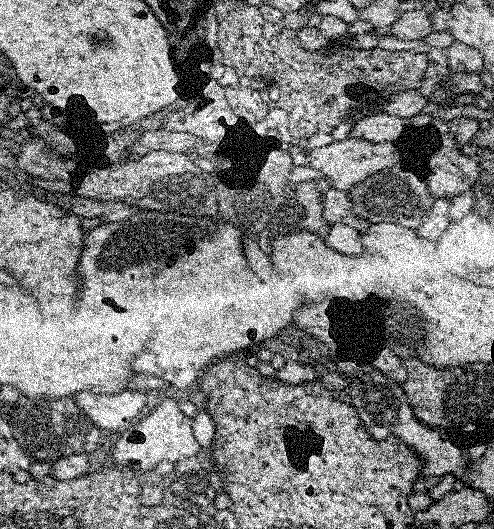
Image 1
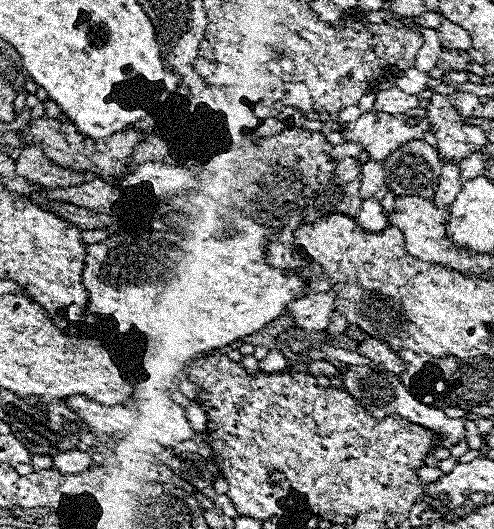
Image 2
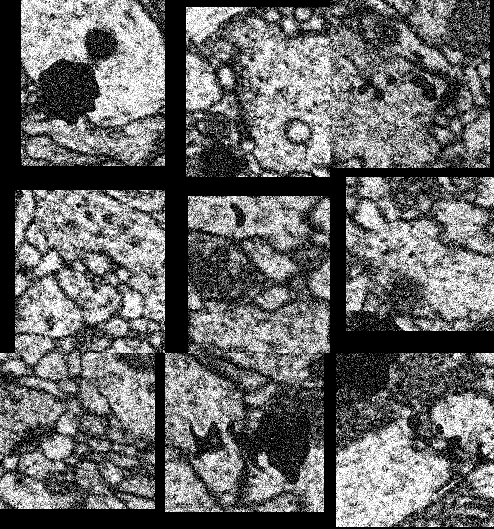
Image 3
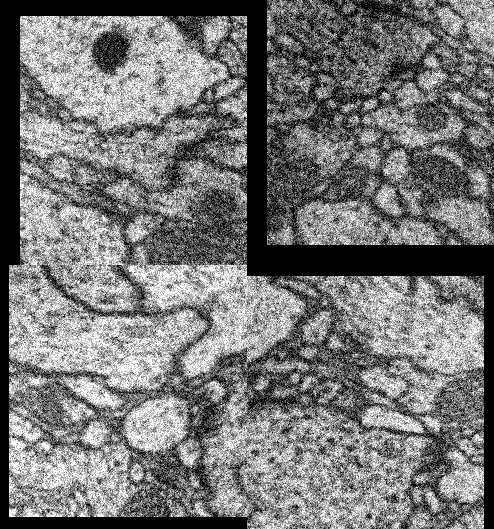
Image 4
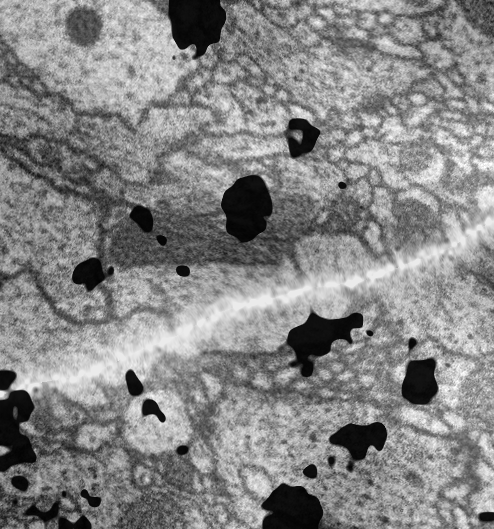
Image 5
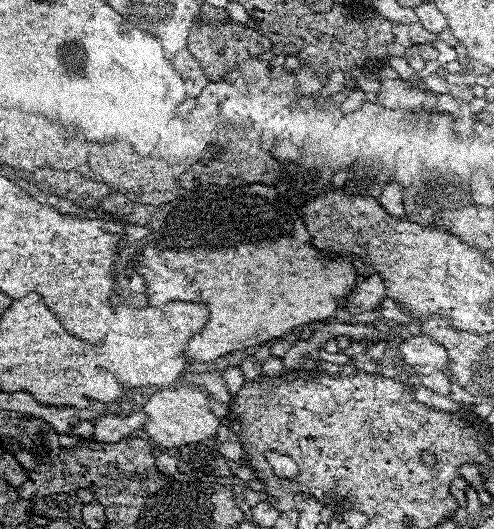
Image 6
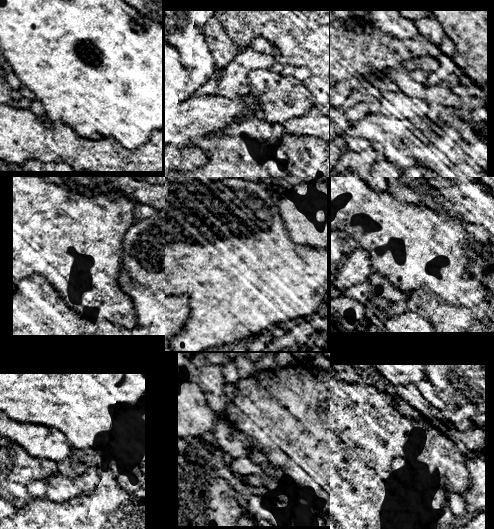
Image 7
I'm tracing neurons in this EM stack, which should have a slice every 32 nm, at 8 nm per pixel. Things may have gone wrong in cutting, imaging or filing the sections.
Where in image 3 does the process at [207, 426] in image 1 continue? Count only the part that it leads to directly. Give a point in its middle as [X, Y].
[227, 79]

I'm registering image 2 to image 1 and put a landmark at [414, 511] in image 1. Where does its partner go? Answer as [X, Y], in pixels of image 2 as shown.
[422, 482]

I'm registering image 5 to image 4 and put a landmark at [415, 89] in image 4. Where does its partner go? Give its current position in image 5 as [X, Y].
[398, 126]

